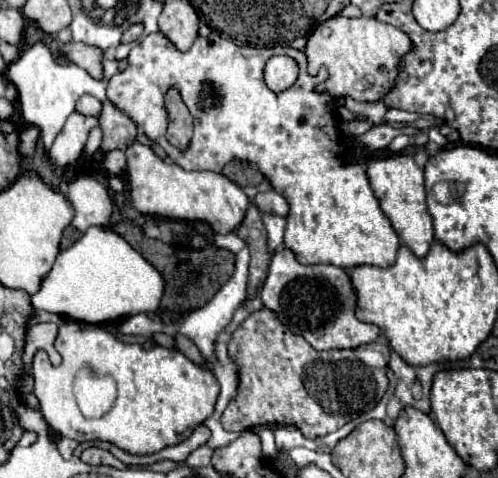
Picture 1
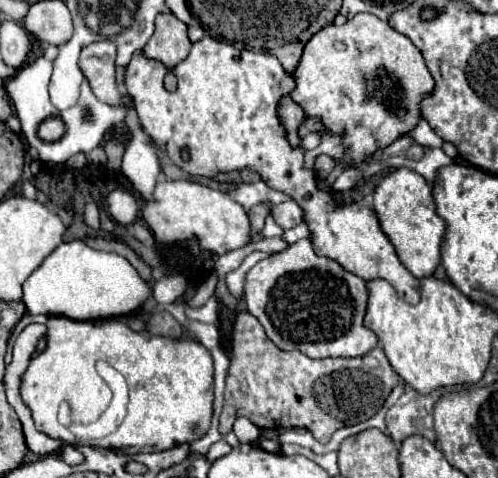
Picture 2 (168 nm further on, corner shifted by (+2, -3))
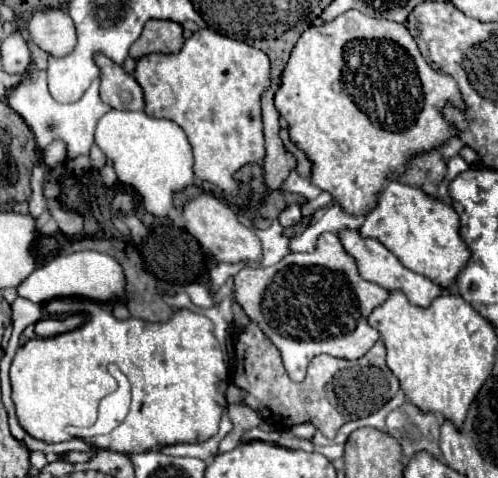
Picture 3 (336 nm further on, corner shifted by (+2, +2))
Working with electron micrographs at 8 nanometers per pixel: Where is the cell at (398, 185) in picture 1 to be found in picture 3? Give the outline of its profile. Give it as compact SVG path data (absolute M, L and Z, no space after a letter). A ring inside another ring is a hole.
M391 180L383 188L377 208L365 218L359 234L363 238L379 240L405 268L427 276L441 288L455 284L471 256L459 234L459 216L453 206L443 204L441 200L427 196L421 188L407 186L399 180Z

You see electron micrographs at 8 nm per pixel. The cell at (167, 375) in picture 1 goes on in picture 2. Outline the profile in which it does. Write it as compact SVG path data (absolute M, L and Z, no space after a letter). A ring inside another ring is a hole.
M49 317L47 321L47 347L41 351L27 367L21 383L21 397L27 403L27 407L33 413L35 427L49 437L65 439L71 445L95 445L113 449L125 455L135 453L153 453L153 451L165 451L181 443L191 443L205 435L211 423L213 413L213 359L211 353L197 343L195 339L169 339L169 337L157 337L147 331L135 333L129 329L125 320L112 317L103 321L73 321L69 317ZM111 369L117 371L121 377L127 379L129 385L129 407L127 417L117 427L115 433L103 437L103 439L79 439L75 435L61 435L59 427L59 405L61 401L69 401L71 405L71 419L75 423L91 423L95 421L105 407L111 401L111 389L103 381L105 377L111 377Z

